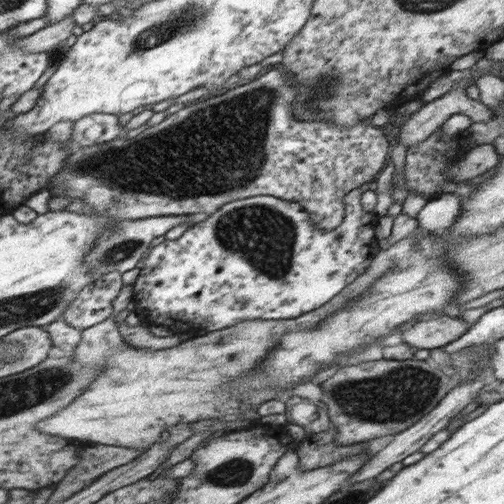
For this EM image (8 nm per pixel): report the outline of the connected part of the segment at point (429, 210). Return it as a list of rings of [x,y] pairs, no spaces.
[[[441,193],[433,199],[428,199],[415,217],[418,229],[429,233],[447,231],[458,217],[458,210],[459,194]]]

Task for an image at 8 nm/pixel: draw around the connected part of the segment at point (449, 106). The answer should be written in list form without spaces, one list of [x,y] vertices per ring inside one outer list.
[[[473,65],[470,69],[470,74],[468,74],[466,78],[461,78],[461,81],[455,83],[455,87],[451,87],[443,96],[431,102],[424,103],[420,109],[411,114],[409,119],[397,129],[397,133],[392,135],[392,141],[394,143],[400,142],[405,145],[406,148],[417,144],[419,141],[425,140],[429,133],[432,133],[437,127],[440,127],[452,114],[463,114],[468,116],[471,122],[488,122],[493,117],[489,108],[481,104],[479,100],[469,99],[465,95],[465,89],[469,86],[470,80],[476,79],[479,74],[481,74],[481,72],[477,71],[475,65]]]

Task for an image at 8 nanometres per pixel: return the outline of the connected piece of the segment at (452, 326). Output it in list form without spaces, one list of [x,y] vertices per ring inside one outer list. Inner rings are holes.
[[[440,314],[437,317],[428,317],[417,324],[413,323],[409,330],[401,334],[401,342],[416,349],[439,348],[449,344],[466,330],[467,325],[458,316]]]

